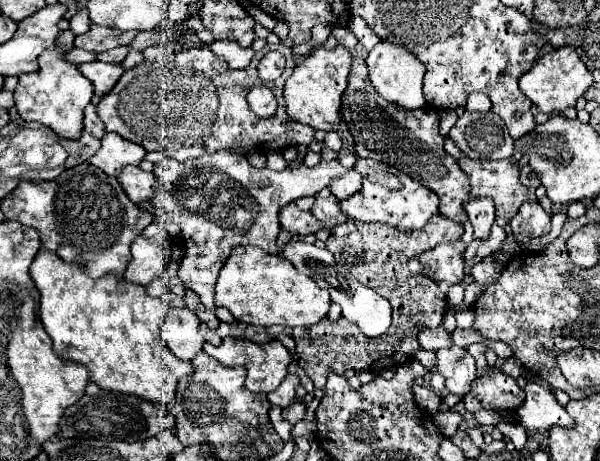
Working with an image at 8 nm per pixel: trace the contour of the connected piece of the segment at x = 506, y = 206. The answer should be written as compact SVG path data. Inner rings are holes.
M516 151L512 157L508 157L508 159L498 159L498 161L472 161L472 159L468 159L468 157L464 157L464 159L460 159L458 161L458 165L460 165L460 169L468 175L468 179L470 179L470 195L472 197L492 197L494 199L494 203L496 203L496 215L498 217L502 217L502 219L506 219L506 221L510 221L514 215L516 215L516 211L518 211L518 207L522 205L522 203L526 203L526 201L536 201L536 197L534 197L534 191L532 189L528 189L528 187L524 187L522 183L520 183L520 179L518 179L518 175L520 175L520 171L518 171L518 167L516 167L516 163L518 163L518 159L522 157L522 153L520 151Z

